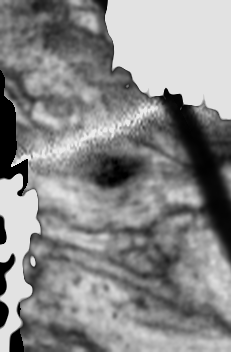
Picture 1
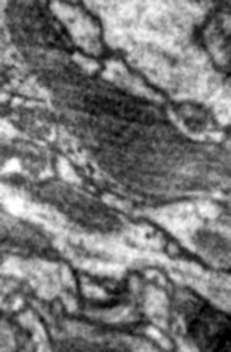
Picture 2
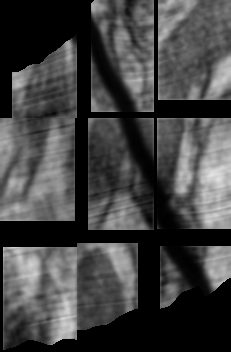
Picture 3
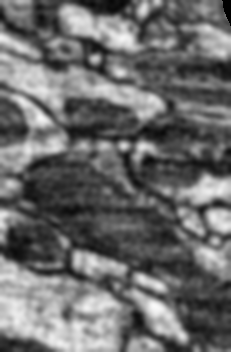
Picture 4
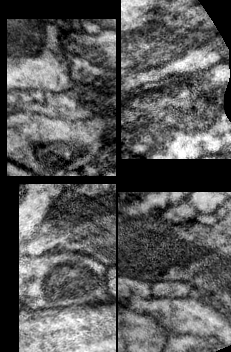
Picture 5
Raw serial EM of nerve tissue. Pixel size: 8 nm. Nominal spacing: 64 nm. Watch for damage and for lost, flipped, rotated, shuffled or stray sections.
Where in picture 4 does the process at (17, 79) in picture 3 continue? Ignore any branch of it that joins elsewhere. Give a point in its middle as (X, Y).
(213, 42)

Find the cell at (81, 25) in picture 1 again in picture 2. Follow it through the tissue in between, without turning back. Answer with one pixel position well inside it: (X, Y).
(91, 67)

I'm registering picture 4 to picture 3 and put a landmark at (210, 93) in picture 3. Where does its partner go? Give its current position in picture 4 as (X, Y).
(152, 299)

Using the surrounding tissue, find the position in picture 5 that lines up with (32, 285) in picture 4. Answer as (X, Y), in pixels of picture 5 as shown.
(90, 319)

